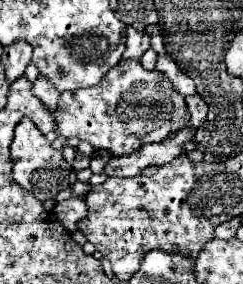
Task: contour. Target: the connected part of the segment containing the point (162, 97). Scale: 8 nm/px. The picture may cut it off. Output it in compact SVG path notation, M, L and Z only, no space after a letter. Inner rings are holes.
M122 60L118 66L114 66L106 76L100 80L98 86L82 88L74 92L62 92L56 108L56 124L64 138L78 138L90 142L96 150L106 150L112 156L126 156L132 152L138 152L146 144L154 144L160 140L166 140L170 132L182 130L190 120L190 112L186 108L186 102L178 92L174 92L174 86L162 72L148 72L142 68L138 60Z

